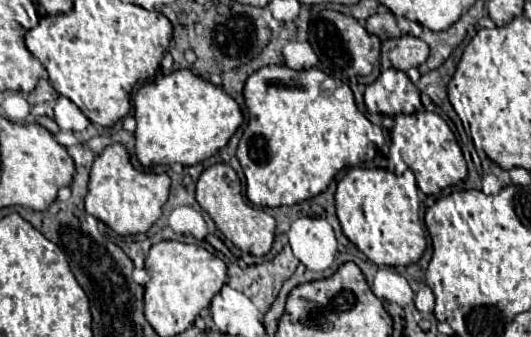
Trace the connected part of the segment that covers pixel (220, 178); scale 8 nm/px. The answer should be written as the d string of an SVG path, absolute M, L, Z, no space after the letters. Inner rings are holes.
M213 164L201 172L197 180L197 202L213 218L215 226L225 234L225 238L231 240L242 254L263 257L271 250L275 236L275 218L243 198L239 176L231 166Z

